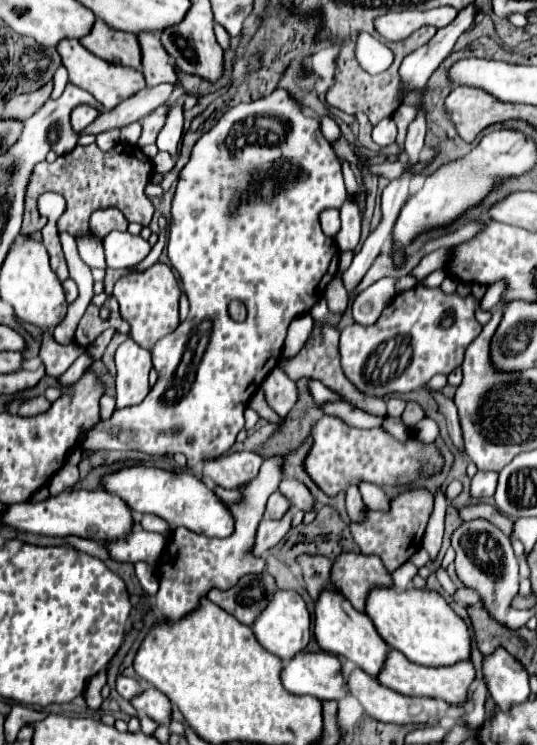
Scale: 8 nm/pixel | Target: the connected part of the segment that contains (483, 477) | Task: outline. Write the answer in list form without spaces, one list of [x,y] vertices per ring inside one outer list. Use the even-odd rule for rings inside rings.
[[[478,472],[474,478],[472,478],[472,496],[476,500],[482,500],[482,498],[488,498],[488,496],[494,496],[494,490],[496,490],[496,482],[498,482],[498,472]]]

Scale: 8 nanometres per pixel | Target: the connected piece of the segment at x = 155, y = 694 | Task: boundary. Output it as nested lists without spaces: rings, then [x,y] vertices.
[[[142,684],[142,694],[134,696],[134,700],[130,700],[130,704],[136,708],[138,714],[146,714],[160,724],[168,724],[168,720],[170,720],[170,702],[154,686]]]

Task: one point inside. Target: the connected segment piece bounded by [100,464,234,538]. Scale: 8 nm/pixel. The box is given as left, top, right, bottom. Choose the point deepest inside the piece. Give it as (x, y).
(180, 498)

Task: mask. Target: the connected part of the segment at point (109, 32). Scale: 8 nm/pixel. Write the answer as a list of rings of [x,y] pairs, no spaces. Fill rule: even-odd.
[[[102,20],[94,22],[94,28],[86,36],[82,36],[80,44],[88,48],[92,54],[114,64],[132,66],[132,68],[138,68],[142,64],[140,62],[142,54],[136,34],[118,32],[116,28],[102,24]]]

